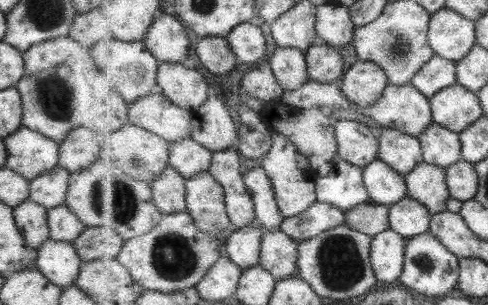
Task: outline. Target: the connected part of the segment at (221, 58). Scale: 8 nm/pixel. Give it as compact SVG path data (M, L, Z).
M207 36L195 45L196 54L210 73L227 76L235 72L239 62L227 38Z

